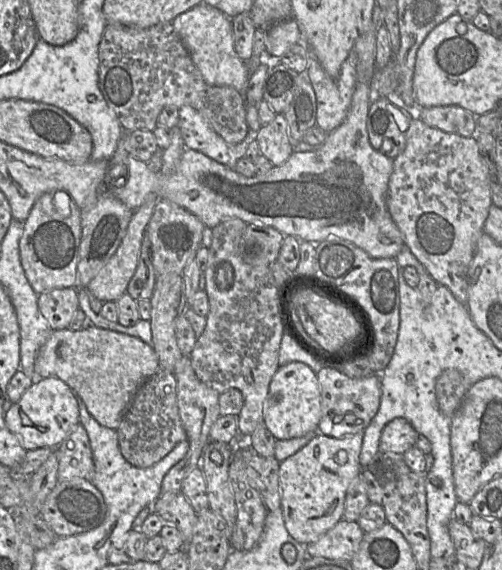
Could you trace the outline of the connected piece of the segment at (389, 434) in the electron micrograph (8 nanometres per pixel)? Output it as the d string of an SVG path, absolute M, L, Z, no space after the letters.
M395 418L384 427L379 444L382 453L404 454L415 446L419 433L404 418Z

